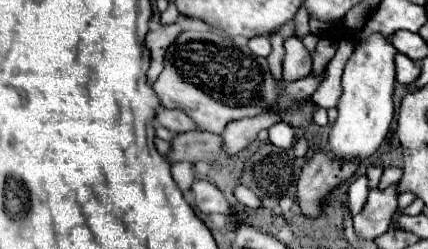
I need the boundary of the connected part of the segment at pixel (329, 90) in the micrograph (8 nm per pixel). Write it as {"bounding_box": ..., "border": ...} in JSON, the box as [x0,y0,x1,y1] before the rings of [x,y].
{"bounding_box":[312,38,354,108],"border":[[[344,38],[338,42],[338,52],[336,56],[330,60],[328,64],[328,70],[326,70],[326,78],[322,82],[322,86],[316,90],[316,94],[312,94],[312,100],[320,106],[320,108],[334,108],[340,94],[342,94],[342,86],[340,86],[340,80],[342,80],[342,72],[344,72],[344,62],[346,58],[350,56],[354,48],[354,42],[350,38]]]}

